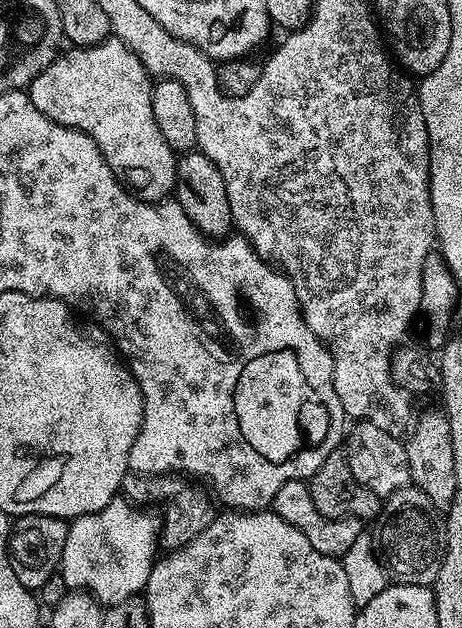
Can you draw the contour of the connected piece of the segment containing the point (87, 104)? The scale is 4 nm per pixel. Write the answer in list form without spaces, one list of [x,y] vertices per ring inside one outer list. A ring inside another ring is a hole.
[[[113,35],[96,45],[71,47],[68,50],[68,53],[59,53],[48,65],[44,65],[32,79],[29,92],[33,107],[37,107],[41,115],[89,135],[89,139],[97,143],[108,167],[142,200],[158,202],[166,198],[175,188],[177,154],[169,147],[169,143],[165,143],[165,137],[161,135],[157,121],[153,119],[153,81],[141,59],[137,59],[137,55],[133,55],[133,51]]]

